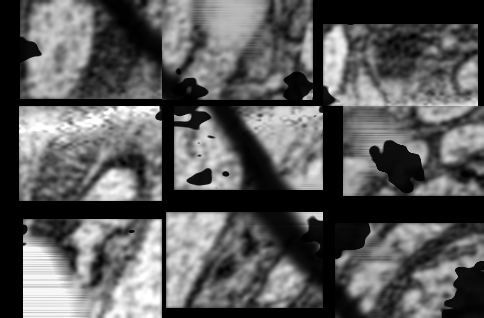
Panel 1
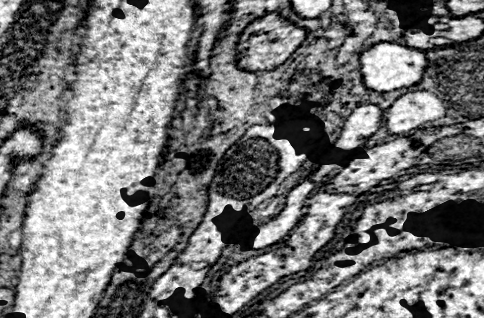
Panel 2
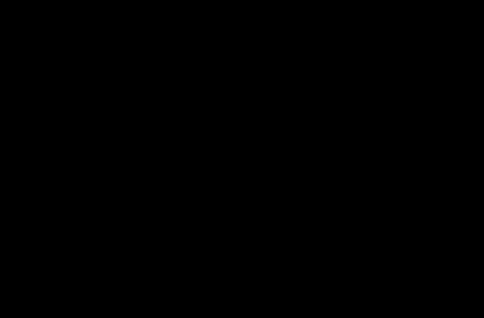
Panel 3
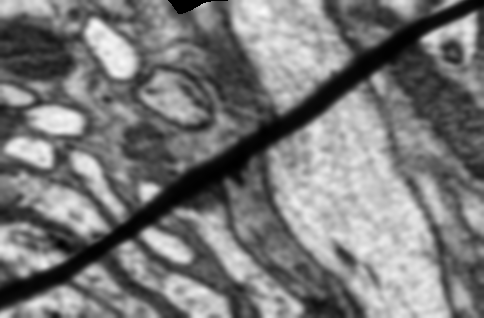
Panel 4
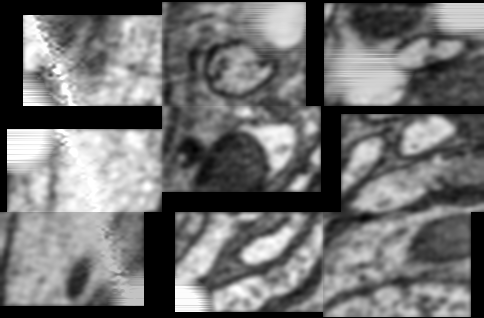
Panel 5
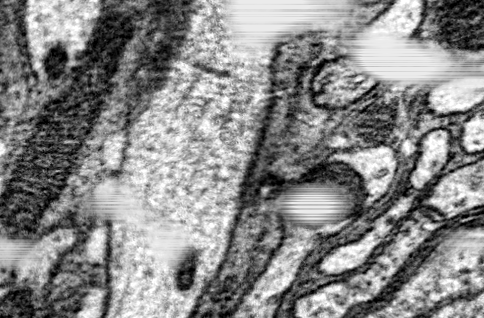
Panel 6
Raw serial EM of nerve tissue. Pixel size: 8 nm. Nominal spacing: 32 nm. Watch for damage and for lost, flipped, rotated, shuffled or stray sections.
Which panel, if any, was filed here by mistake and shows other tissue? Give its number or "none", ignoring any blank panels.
none

